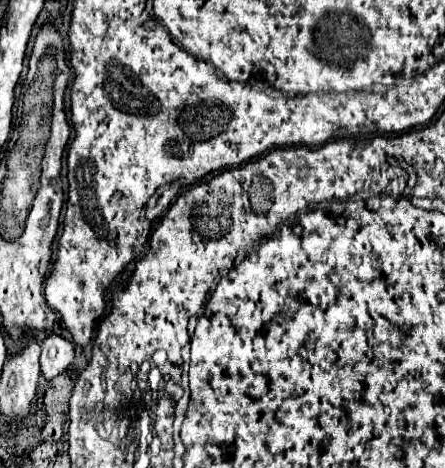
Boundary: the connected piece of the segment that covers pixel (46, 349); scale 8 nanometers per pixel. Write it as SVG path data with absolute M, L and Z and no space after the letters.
M49 335L41 343L41 373L47 381L59 377L73 365L73 343L63 339L61 335Z

